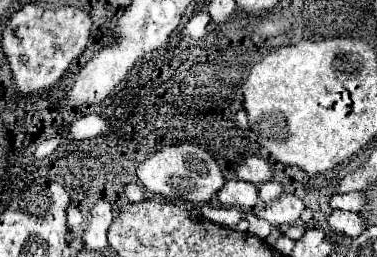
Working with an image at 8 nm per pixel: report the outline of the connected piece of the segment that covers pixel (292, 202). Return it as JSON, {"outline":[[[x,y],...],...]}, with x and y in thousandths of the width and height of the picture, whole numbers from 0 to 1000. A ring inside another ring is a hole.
{"outline":[[[748,755],[727,786],[679,817],[679,840],[716,864],[721,879],[769,879],[785,872],[806,817],[806,786],[780,755]]]}

